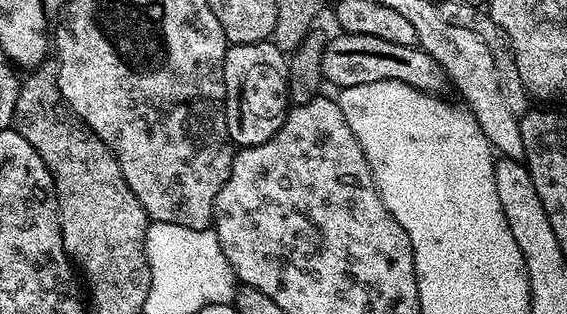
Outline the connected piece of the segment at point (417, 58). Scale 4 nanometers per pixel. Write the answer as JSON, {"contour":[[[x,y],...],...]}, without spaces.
{"contour":[[[339,32],[331,36],[323,49],[322,76],[327,82],[335,85],[335,90],[341,91],[348,87],[360,87],[368,83],[380,83],[381,81],[399,81],[416,87],[421,93],[431,95],[441,94],[442,88],[447,88],[448,78],[440,63],[432,59],[420,47],[401,45],[400,43],[388,43],[388,39],[376,39],[376,35],[356,35],[355,33]]]}

